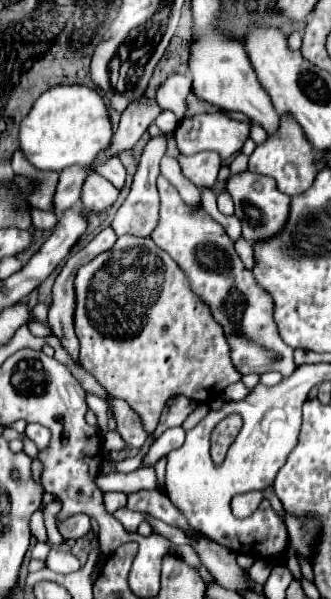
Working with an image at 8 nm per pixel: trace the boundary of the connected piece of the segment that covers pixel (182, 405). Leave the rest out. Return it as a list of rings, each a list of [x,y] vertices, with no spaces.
[[[173,397],[173,401],[169,401],[169,405],[165,407],[165,413],[161,415],[161,421],[155,429],[155,435],[159,437],[165,429],[181,425],[193,409],[195,409],[195,401],[189,401],[187,397]]]

